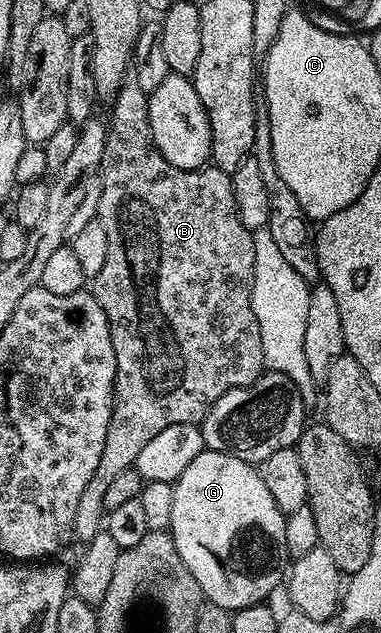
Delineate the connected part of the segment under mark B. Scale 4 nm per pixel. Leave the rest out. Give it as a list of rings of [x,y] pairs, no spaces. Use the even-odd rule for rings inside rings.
[[[132,79],[123,81],[120,91],[114,96],[112,113],[108,116],[106,127],[106,142],[104,143],[104,159],[100,170],[102,182],[102,194],[100,195],[100,207],[97,219],[103,224],[104,232],[108,239],[108,255],[105,256],[104,267],[92,281],[94,298],[100,303],[110,320],[110,334],[112,335],[112,351],[116,351],[116,379],[114,380],[114,406],[112,407],[112,419],[108,423],[108,435],[104,439],[104,451],[100,455],[100,463],[88,479],[88,487],[80,495],[80,504],[76,506],[76,519],[72,530],[75,538],[79,537],[82,543],[90,541],[104,529],[104,495],[112,484],[112,479],[120,475],[120,471],[133,466],[136,455],[164,427],[172,427],[176,423],[188,423],[198,425],[206,418],[206,412],[228,391],[239,389],[245,385],[251,385],[256,378],[264,372],[264,347],[260,343],[260,323],[256,323],[256,311],[252,311],[252,283],[254,282],[254,264],[256,263],[256,247],[254,246],[254,233],[244,223],[240,223],[240,215],[236,211],[236,199],[230,182],[231,174],[223,169],[203,167],[200,169],[181,169],[172,167],[164,155],[156,147],[152,139],[152,131],[148,123],[148,103],[150,98],[142,90],[140,83]]]

